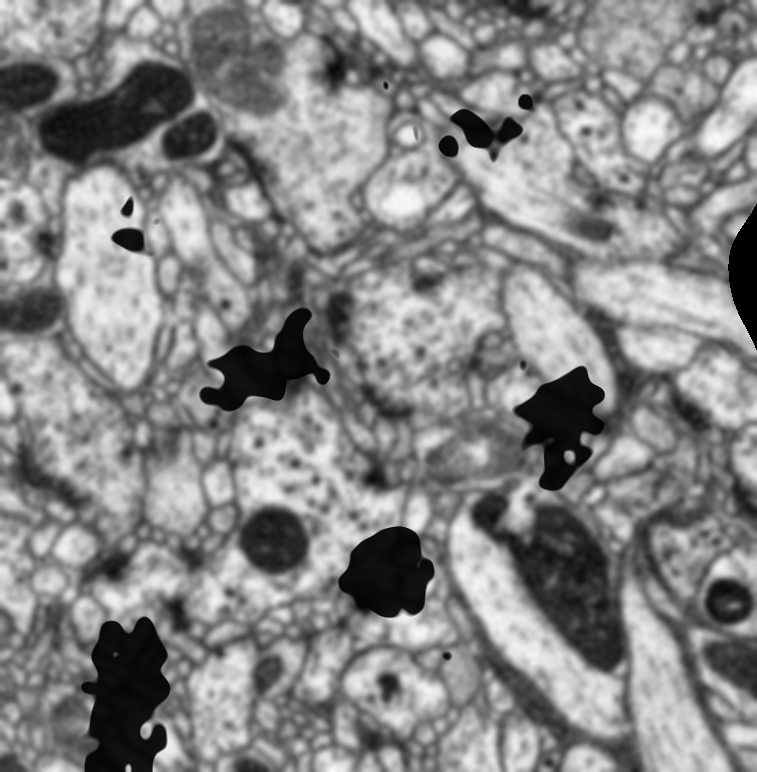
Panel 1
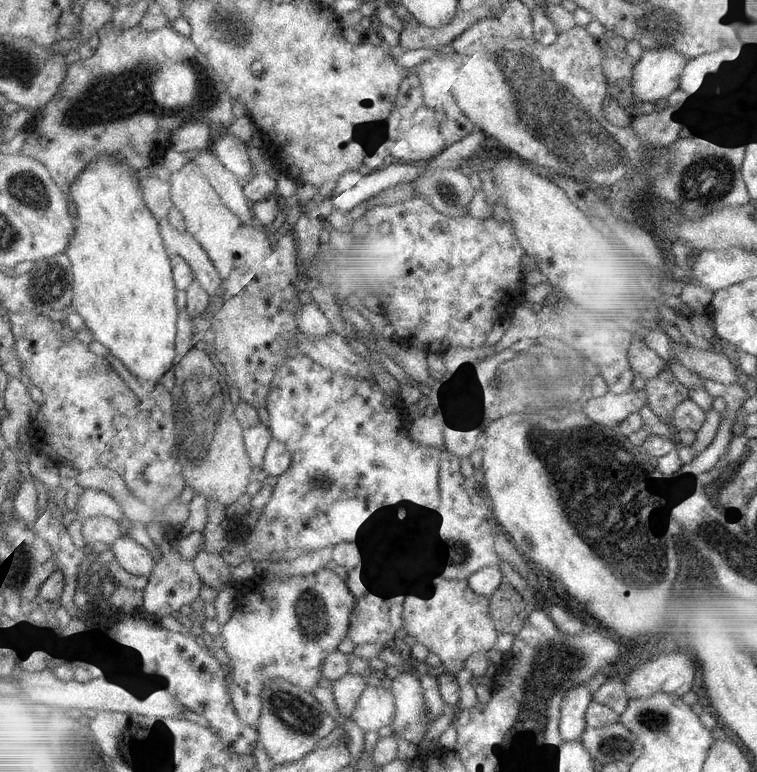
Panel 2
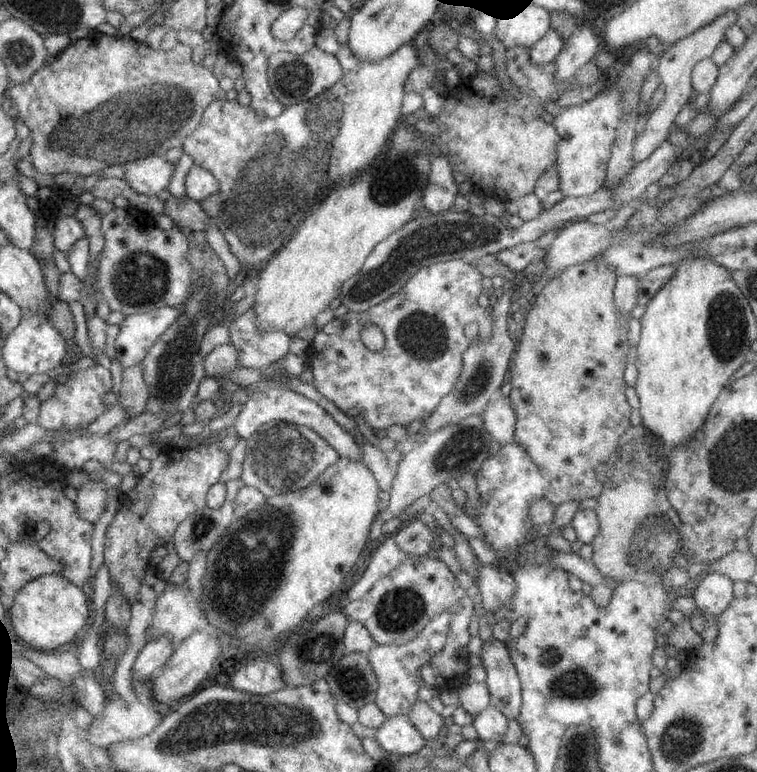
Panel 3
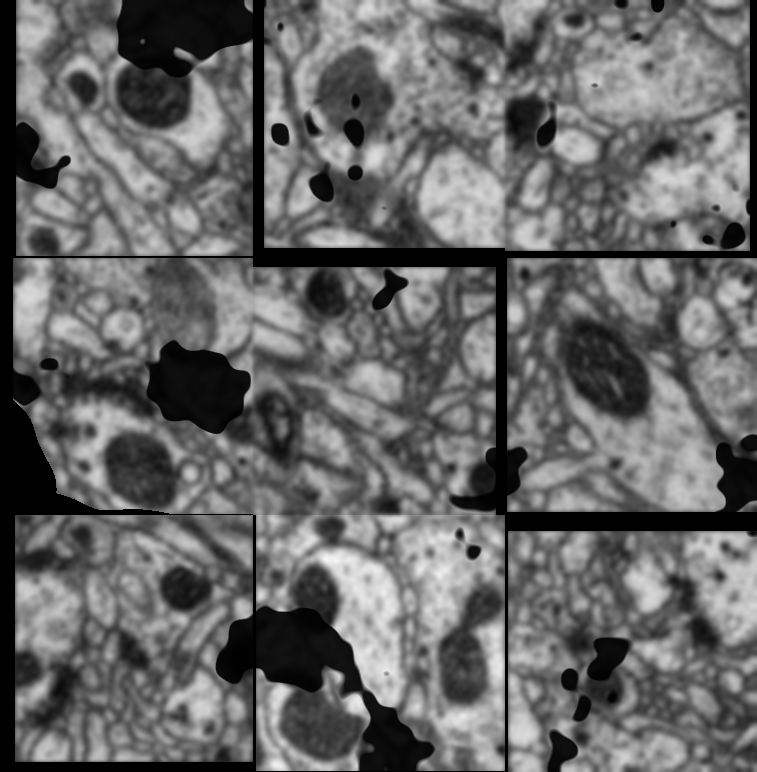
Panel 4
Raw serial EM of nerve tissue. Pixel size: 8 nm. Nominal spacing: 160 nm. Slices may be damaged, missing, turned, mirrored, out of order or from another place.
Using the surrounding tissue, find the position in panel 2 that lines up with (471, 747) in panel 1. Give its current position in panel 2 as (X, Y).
(523, 680)

